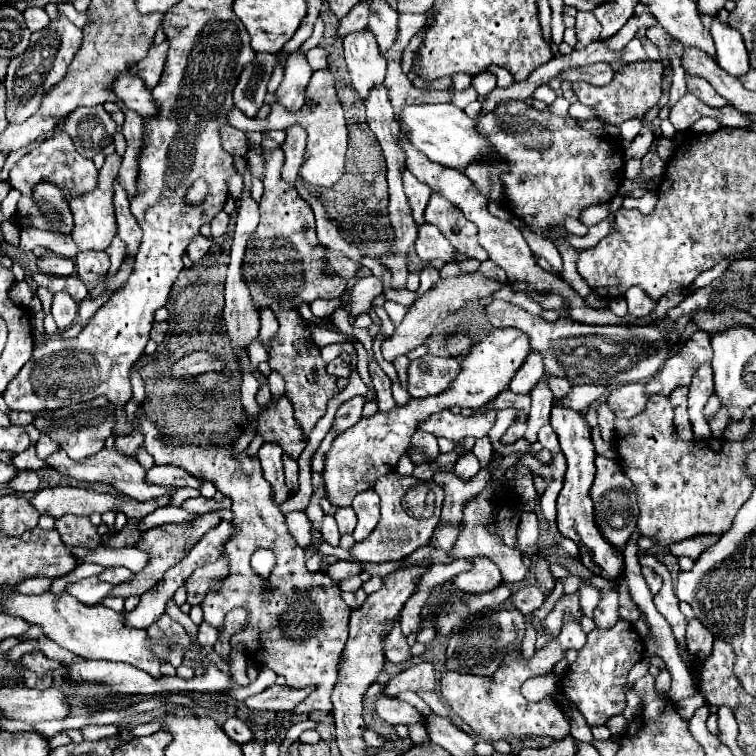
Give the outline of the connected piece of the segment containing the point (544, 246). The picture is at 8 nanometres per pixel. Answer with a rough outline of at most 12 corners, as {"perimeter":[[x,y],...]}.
{"perimeter":[[528,235],[534,255],[544,257],[558,275],[562,257],[554,243],[538,235]]}

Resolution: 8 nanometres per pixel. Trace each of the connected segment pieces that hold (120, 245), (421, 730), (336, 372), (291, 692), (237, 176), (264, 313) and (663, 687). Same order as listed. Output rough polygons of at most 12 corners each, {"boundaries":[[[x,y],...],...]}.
{"boundaries":[[[116,235],[106,249],[112,265],[110,273],[120,269],[126,257],[126,245]],[[422,723],[410,725],[410,739],[416,745],[428,743]],[[342,357],[326,365],[334,377],[348,377],[350,367]],[[272,685],[244,699],[258,711],[290,711],[310,689]],[[239,172],[227,179],[229,195],[238,200],[244,188]],[[272,309],[260,311],[258,341],[268,351],[278,321]],[[666,669],[656,677],[656,689],[668,697],[670,673]]]}

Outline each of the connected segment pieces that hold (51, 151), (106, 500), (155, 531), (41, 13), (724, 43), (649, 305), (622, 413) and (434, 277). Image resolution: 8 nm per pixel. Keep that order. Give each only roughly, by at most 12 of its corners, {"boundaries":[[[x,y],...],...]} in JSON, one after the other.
{"boundaries":[[[56,133],[10,169],[24,195],[38,181],[68,199],[96,187],[98,171],[68,133]],[[46,487],[30,501],[54,519],[92,511],[152,513],[170,497],[140,503],[82,487]],[[218,511],[142,533],[150,563],[110,597],[142,595],[214,529]],[[28,7],[24,19],[30,31],[44,29],[50,17],[40,7]],[[714,17],[710,35],[726,73],[750,71],[742,35]],[[640,289],[624,293],[628,313],[644,317],[652,313],[654,301]],[[642,383],[612,389],[606,401],[618,417],[644,413]],[[430,263],[420,271],[420,289],[416,295],[432,289],[440,279],[438,269]]]}

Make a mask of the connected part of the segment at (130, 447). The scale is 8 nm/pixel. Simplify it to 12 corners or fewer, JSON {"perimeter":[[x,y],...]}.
{"perimeter":[[140,429],[132,435],[116,437],[116,447],[126,455],[134,453],[142,443]]}

